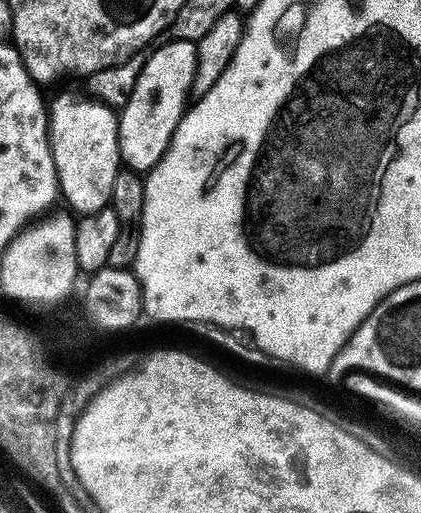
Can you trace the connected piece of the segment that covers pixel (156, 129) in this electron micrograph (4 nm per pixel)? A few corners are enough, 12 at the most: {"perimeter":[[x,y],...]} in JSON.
{"perimeter":[[197,45],[149,52],[119,112],[128,171],[163,158],[191,100]]}

